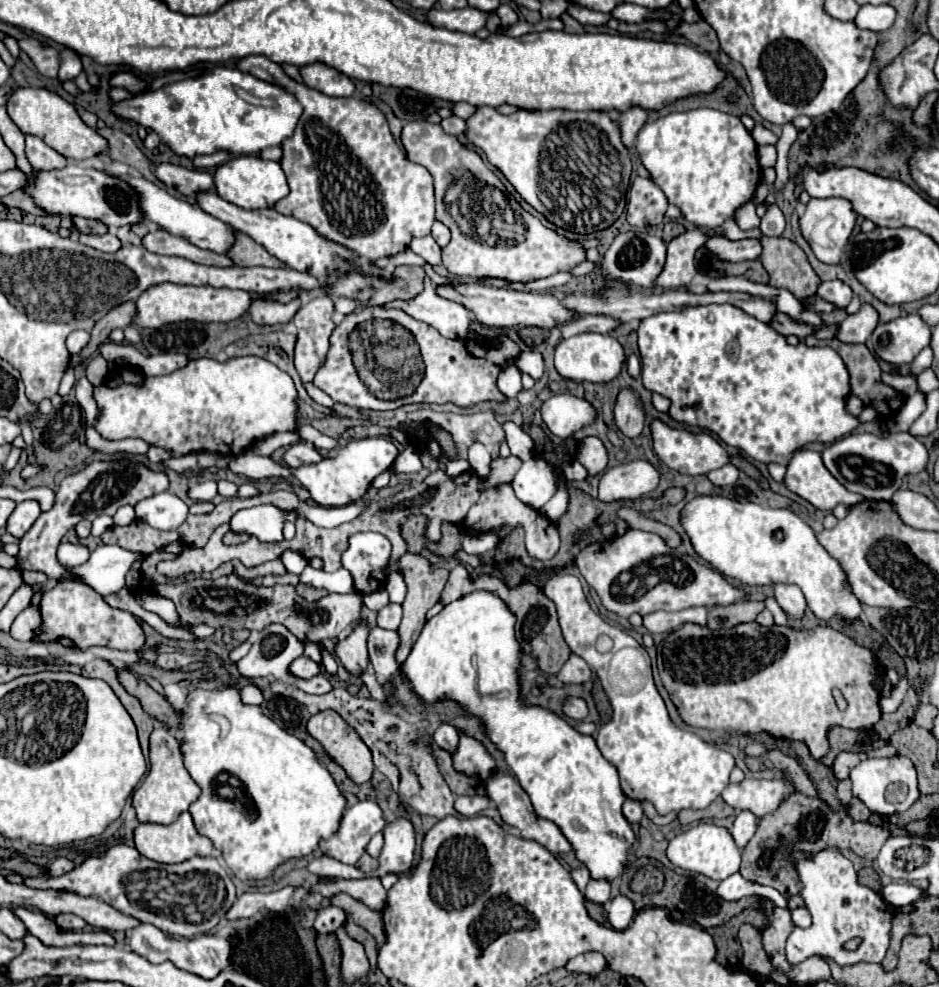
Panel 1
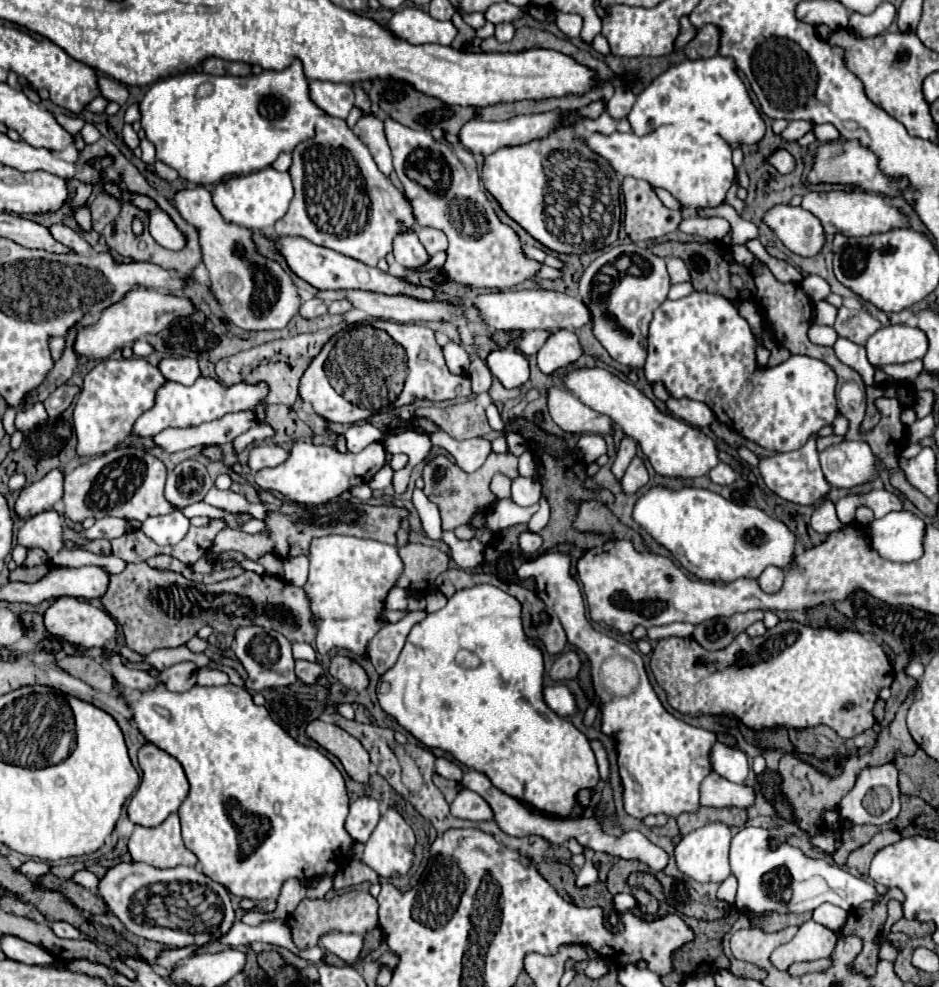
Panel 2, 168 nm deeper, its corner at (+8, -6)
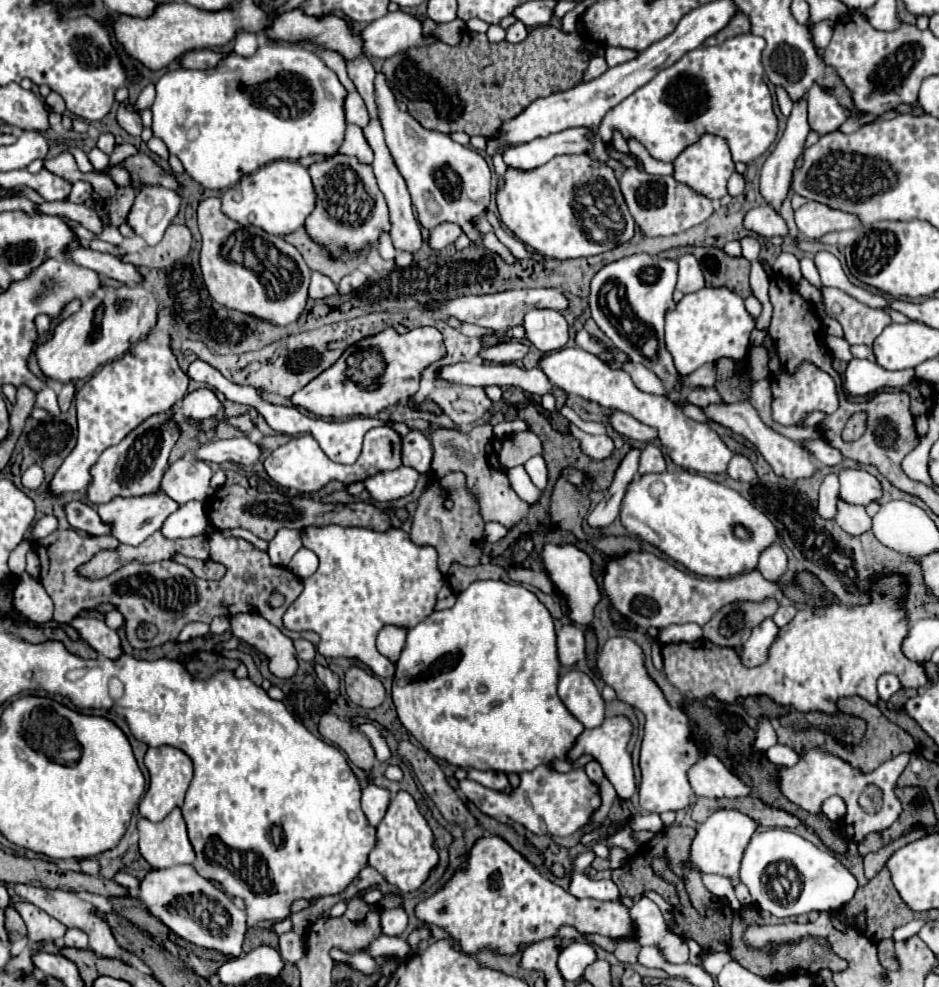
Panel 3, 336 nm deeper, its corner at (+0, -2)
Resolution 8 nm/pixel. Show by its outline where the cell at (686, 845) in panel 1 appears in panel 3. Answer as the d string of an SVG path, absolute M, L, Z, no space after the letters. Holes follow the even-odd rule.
M734 809L716 811L702 825L698 825L698 833L692 841L692 851L690 851L692 863L702 873L714 873L714 875L722 875L722 877L738 877L742 853L748 847L756 829L758 829L758 823L740 811L734 811Z

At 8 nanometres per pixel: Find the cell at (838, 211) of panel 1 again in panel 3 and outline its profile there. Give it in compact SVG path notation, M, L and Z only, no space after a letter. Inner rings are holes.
M760 205L760 207L754 207L746 213L744 217L744 229L752 235L760 235L760 237L774 237L774 235L788 235L788 229L786 229L786 223L782 219L782 215L774 215L774 209L772 207L766 207L766 205Z

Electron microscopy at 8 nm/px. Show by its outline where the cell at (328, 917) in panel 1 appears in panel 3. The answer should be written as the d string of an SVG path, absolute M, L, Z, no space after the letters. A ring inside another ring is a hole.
M380 935L372 945L370 945L370 951L368 951L372 957L396 957L396 959L408 959L414 955L412 947L401 939L400 937L391 937L388 935Z

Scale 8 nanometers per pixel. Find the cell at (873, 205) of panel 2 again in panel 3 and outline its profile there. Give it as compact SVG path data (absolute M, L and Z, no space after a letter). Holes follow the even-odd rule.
M804 203L800 209L794 211L794 219L798 231L804 233L808 239L820 239L824 233L830 231L844 231L858 227L858 219L854 219L854 215L822 207L822 203Z

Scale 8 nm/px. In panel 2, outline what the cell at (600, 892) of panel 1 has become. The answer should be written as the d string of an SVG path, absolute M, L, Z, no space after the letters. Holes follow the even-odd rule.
M586 861L586 865L580 869L580 873L576 877L576 885L578 887L590 887L594 883L598 883L598 871L594 869L592 861Z

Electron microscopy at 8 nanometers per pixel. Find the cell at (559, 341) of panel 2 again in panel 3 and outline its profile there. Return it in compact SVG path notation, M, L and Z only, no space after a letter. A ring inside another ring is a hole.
M556 309L528 311L522 327L526 331L526 339L542 353L558 351L558 347L564 347L568 341L568 323Z

